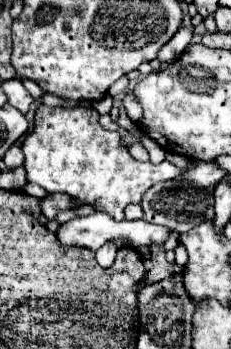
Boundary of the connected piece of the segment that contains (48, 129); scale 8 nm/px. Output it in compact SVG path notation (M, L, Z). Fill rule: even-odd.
M39 106L35 112L35 126L33 132L25 136L21 150L25 154L25 172L27 172L27 182L31 184L39 184L41 188L45 188L47 192L65 192L73 198L77 198L83 204L95 204L97 210L107 212L109 216L113 216L115 220L123 220L123 210L127 204L139 204L143 194L159 182L167 182L167 180L175 180L179 174L183 174L185 170L191 170L197 160L189 160L187 168L177 168L175 164L163 160L163 166L153 166L151 162L139 162L129 154L129 148L121 142L119 132L111 132L105 130L99 124L99 112L91 106L77 106L77 108L47 108L47 106Z

